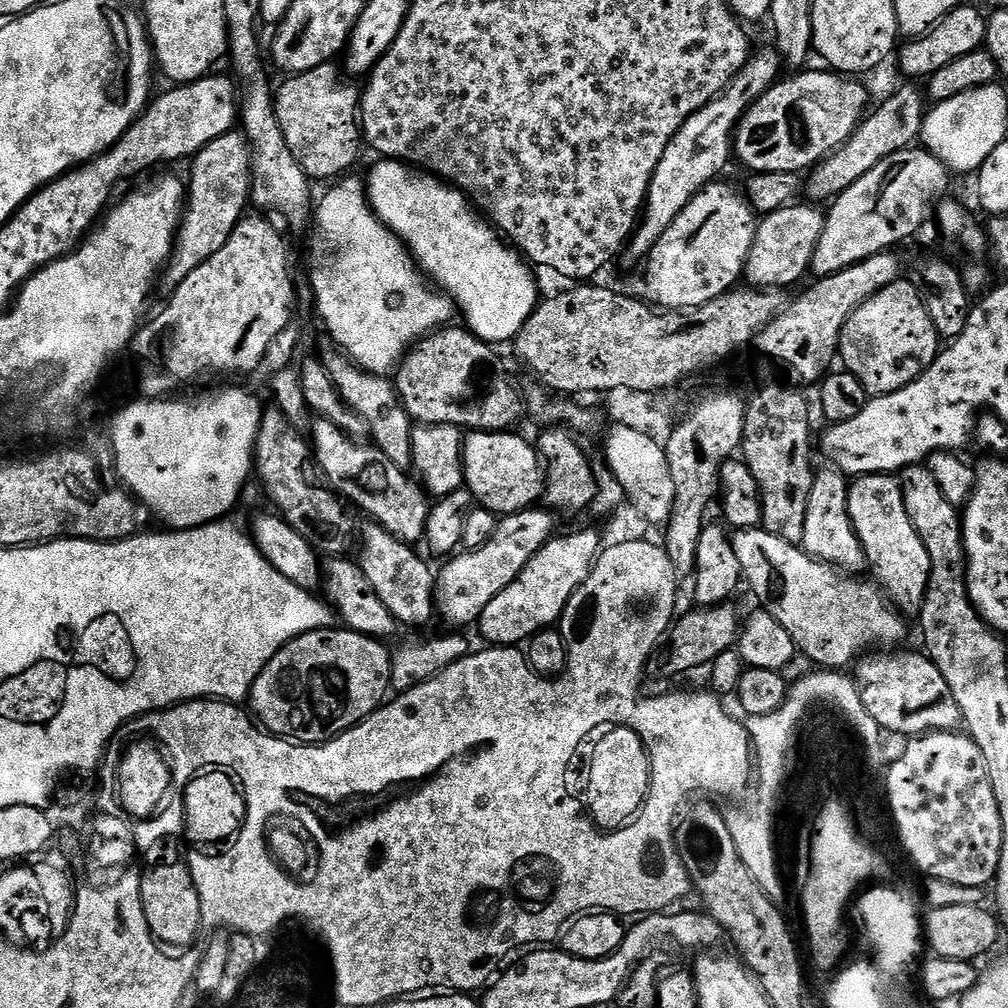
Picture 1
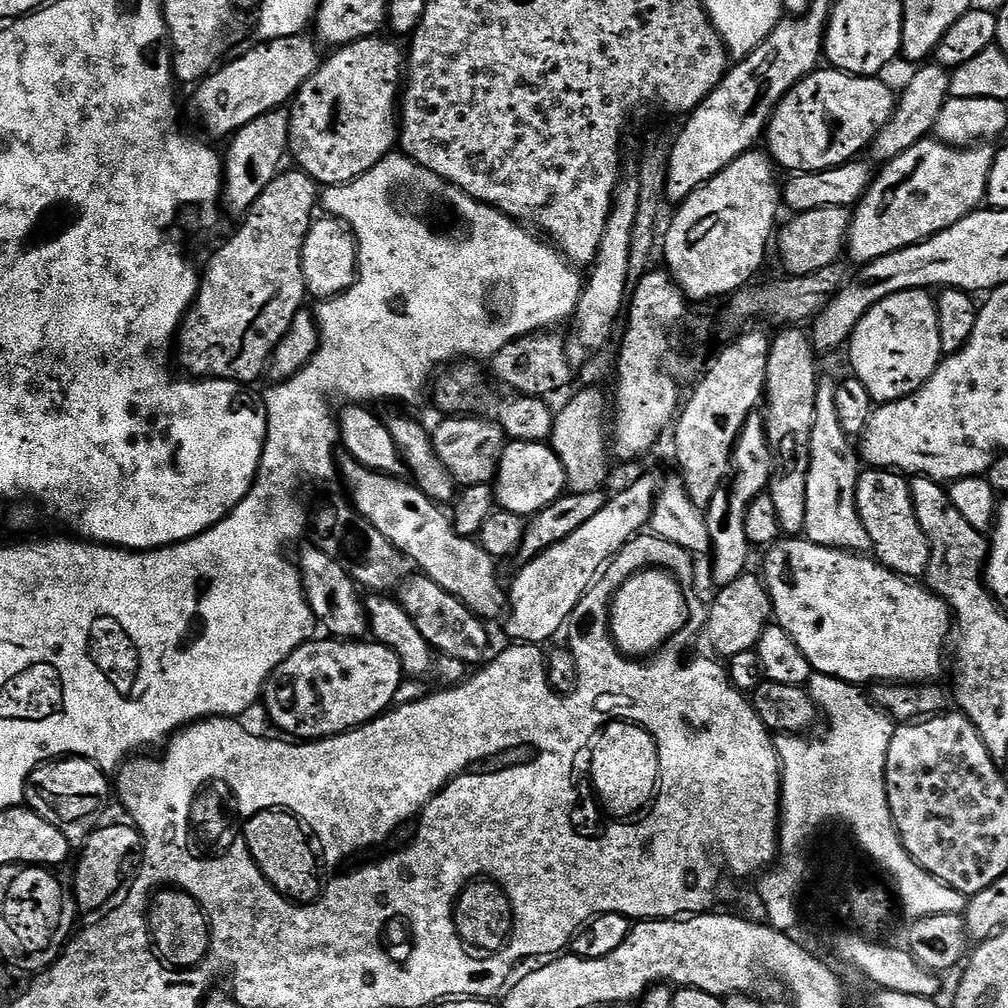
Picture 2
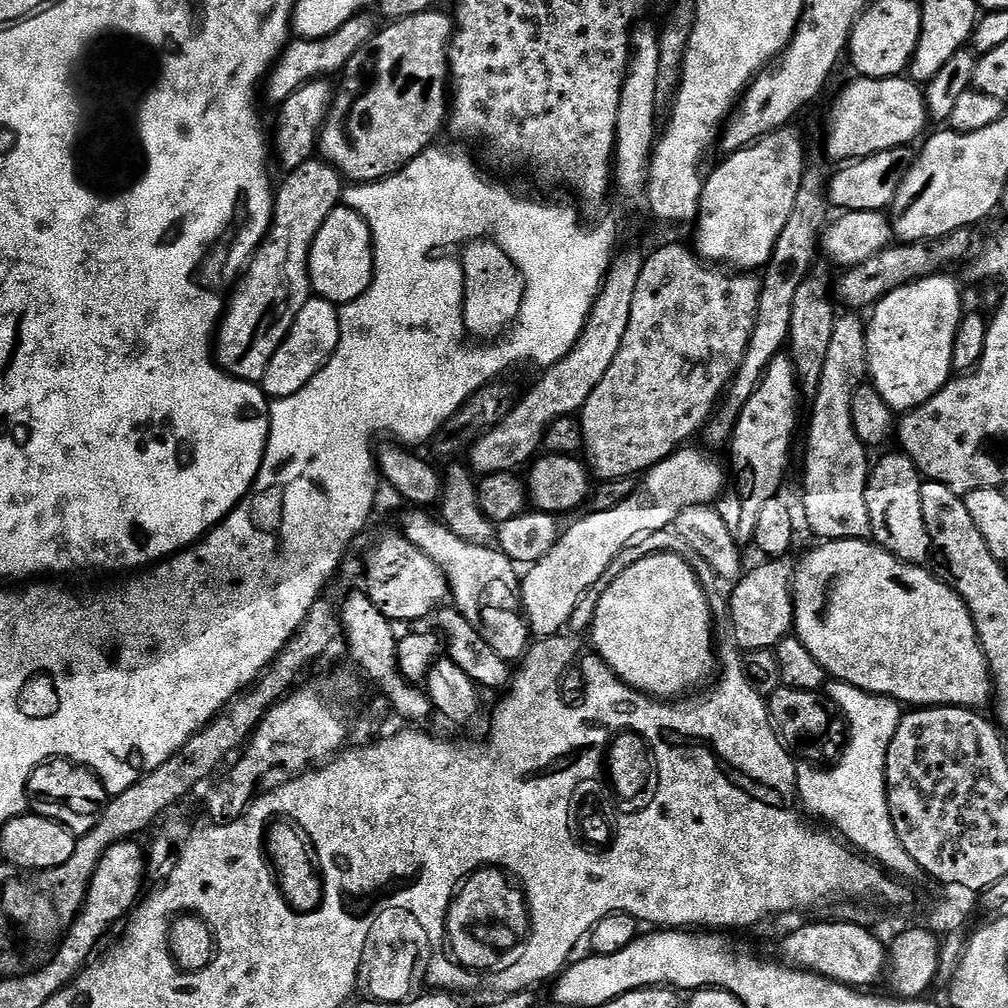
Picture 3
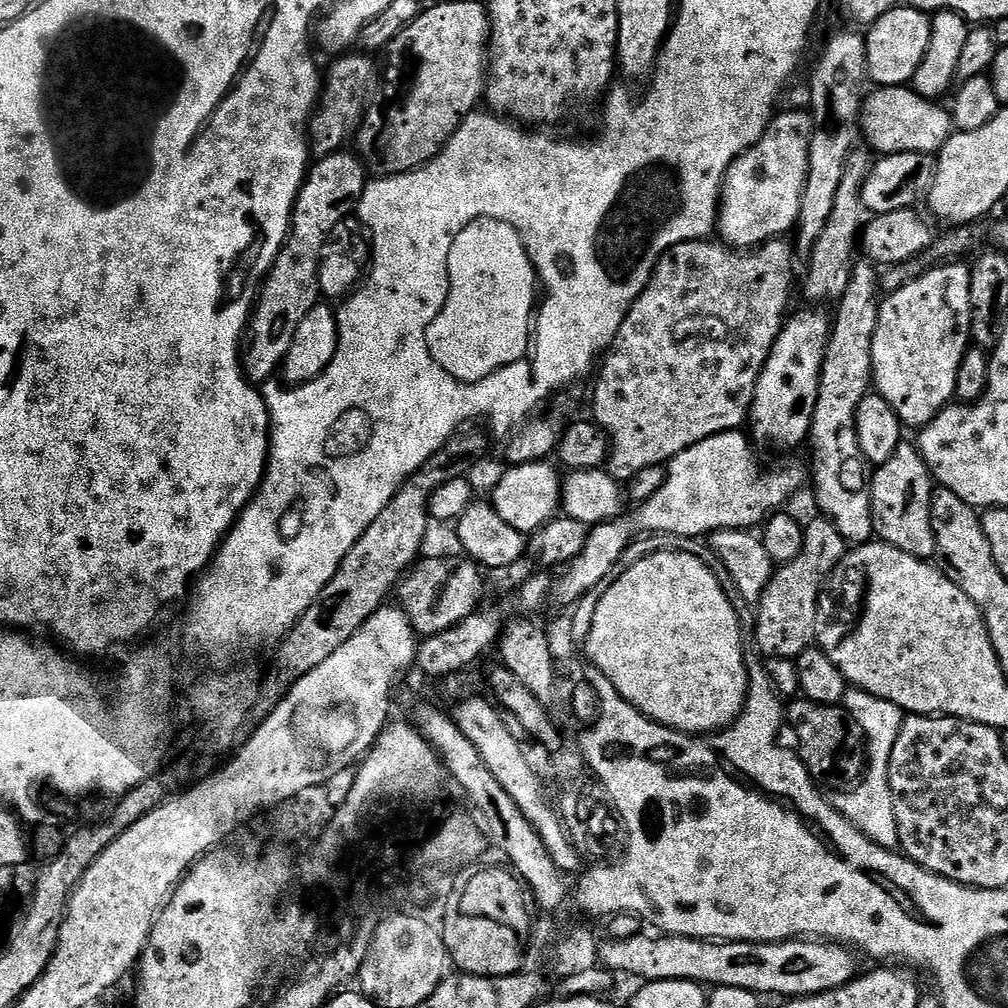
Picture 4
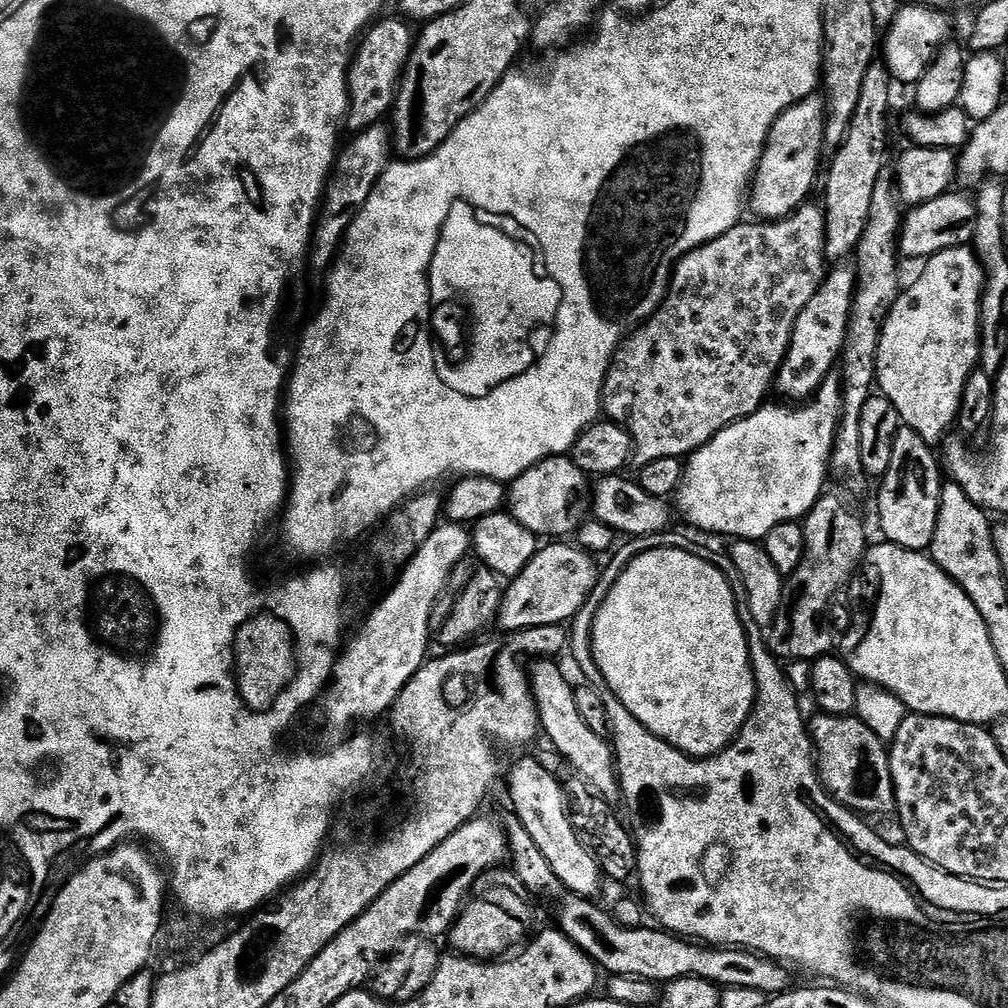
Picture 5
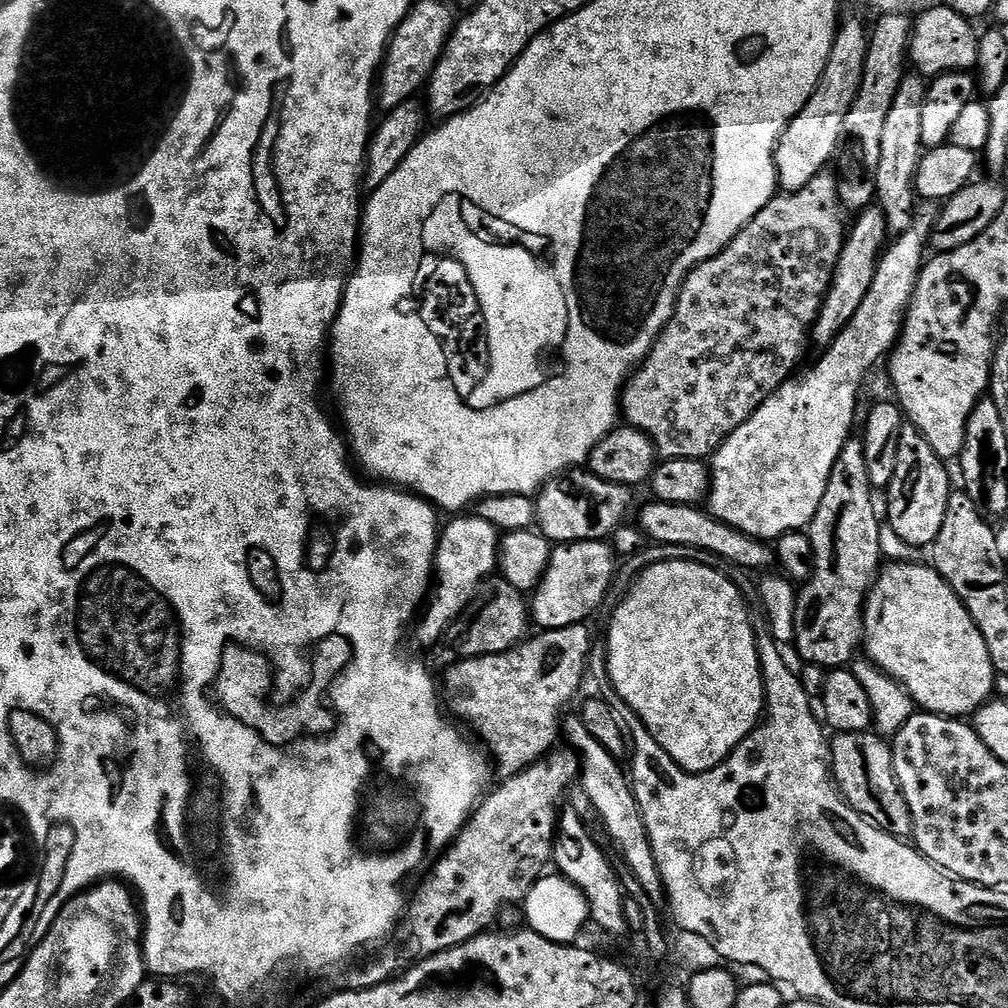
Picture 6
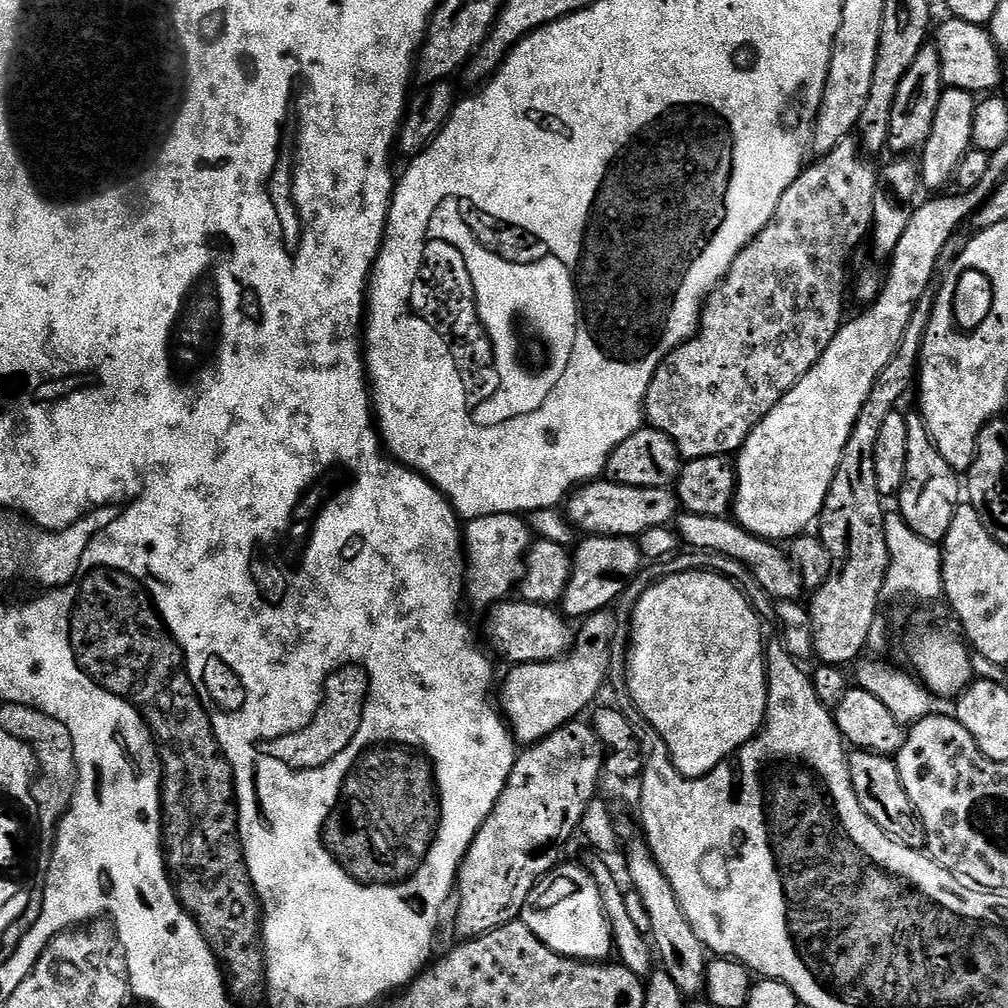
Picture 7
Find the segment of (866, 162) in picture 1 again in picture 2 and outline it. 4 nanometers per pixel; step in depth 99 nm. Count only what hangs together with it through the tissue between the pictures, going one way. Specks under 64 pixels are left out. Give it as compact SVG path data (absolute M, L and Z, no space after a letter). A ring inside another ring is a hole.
M928 62L913 72L916 73L909 78L908 89L899 93L896 113L870 145L870 153L877 160L877 165L887 164L889 160L898 158L898 154L910 150L910 146L914 146L919 140L925 139L935 129L938 114L942 114L942 106L950 99L948 91L952 78L949 69L935 62Z

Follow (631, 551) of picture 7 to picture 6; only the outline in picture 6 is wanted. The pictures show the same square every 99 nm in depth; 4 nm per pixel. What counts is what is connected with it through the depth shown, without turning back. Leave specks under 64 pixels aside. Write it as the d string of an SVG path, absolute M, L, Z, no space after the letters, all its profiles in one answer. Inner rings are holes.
M583 540L573 544L557 544L552 549L542 582L530 596L530 616L537 629L565 628L583 624L600 608L613 587L618 556L611 543L602 540Z

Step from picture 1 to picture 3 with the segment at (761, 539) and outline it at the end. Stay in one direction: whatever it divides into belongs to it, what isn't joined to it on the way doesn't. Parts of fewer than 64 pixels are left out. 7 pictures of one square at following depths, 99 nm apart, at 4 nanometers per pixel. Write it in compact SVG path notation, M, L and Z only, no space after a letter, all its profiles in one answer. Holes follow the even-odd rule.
M871 539L829 540L819 546L821 548L814 549L804 561L801 559L797 563L796 577L792 580L792 605L796 619L794 634L804 643L806 650L810 650L810 654L814 654L814 658L823 666L829 677L845 684L853 684L867 692L873 692L876 696L889 696L897 704L911 706L916 710L950 707L980 710L983 709L982 706L987 700L993 699L992 678L988 675L988 663L984 658L984 652L980 649L980 639L976 637L976 627L972 621L972 615L965 606L963 598L949 584L944 584L927 567L902 562Z

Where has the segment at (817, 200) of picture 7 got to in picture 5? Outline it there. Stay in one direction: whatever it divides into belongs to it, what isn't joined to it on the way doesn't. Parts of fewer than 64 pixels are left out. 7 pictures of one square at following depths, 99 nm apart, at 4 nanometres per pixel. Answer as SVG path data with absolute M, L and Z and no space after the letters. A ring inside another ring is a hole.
M805 202L792 213L791 216L783 216L781 220L765 220L747 224L741 222L735 224L726 234L698 246L676 264L672 271L672 280L668 284L668 294L660 304L660 309L648 320L631 338L620 345L620 349L614 354L612 365L604 379L604 395L602 397L602 412L611 423L625 428L632 439L634 460L637 465L643 466L650 462L658 462L658 458L674 458L675 456L687 458L705 444L710 442L726 426L733 424L735 420L744 420L750 414L754 414L769 399L768 391L773 391L776 375L780 364L784 361L784 355L788 352L790 338L794 330L794 322L798 322L798 314L806 310L806 302L814 298L818 286L826 275L826 257L824 255L824 209L819 203Z

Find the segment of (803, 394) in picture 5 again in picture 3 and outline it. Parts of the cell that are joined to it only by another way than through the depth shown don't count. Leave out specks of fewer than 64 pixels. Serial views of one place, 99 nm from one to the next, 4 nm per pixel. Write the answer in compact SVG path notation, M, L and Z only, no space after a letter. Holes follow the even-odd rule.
M784 354L775 356L765 368L754 394L742 406L740 417L732 428L732 457L726 463L724 490L714 507L722 522L726 522L730 538L741 546L755 541L762 506L781 495L780 487L788 472L792 435L796 432L796 384L798 377L791 360Z

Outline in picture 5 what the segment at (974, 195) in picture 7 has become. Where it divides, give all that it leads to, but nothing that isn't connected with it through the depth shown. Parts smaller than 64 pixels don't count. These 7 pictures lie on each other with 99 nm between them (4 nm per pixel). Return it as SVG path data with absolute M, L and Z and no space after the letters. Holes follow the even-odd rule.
M833 374L826 378L811 402L796 407L784 406L788 408L769 403L746 419L735 420L717 436L710 438L710 442L687 457L684 464L684 476L680 479L680 488L674 497L674 508L679 519L681 516L690 527L713 532L716 536L757 542L763 541L764 536L782 522L803 521L808 511L820 500L825 491L824 479L827 481L830 476L832 447L842 411L841 391L841 377Z

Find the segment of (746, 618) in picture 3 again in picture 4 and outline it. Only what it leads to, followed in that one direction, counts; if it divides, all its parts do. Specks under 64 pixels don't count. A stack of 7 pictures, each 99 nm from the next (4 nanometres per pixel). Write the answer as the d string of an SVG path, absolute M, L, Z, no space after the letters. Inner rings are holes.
M815 518L804 524L804 545L798 558L781 564L773 571L772 581L761 594L756 611L756 644L764 656L777 656L777 661L795 661L818 636L816 611L820 608L820 591L832 571L835 573L846 551L842 534L826 518Z

